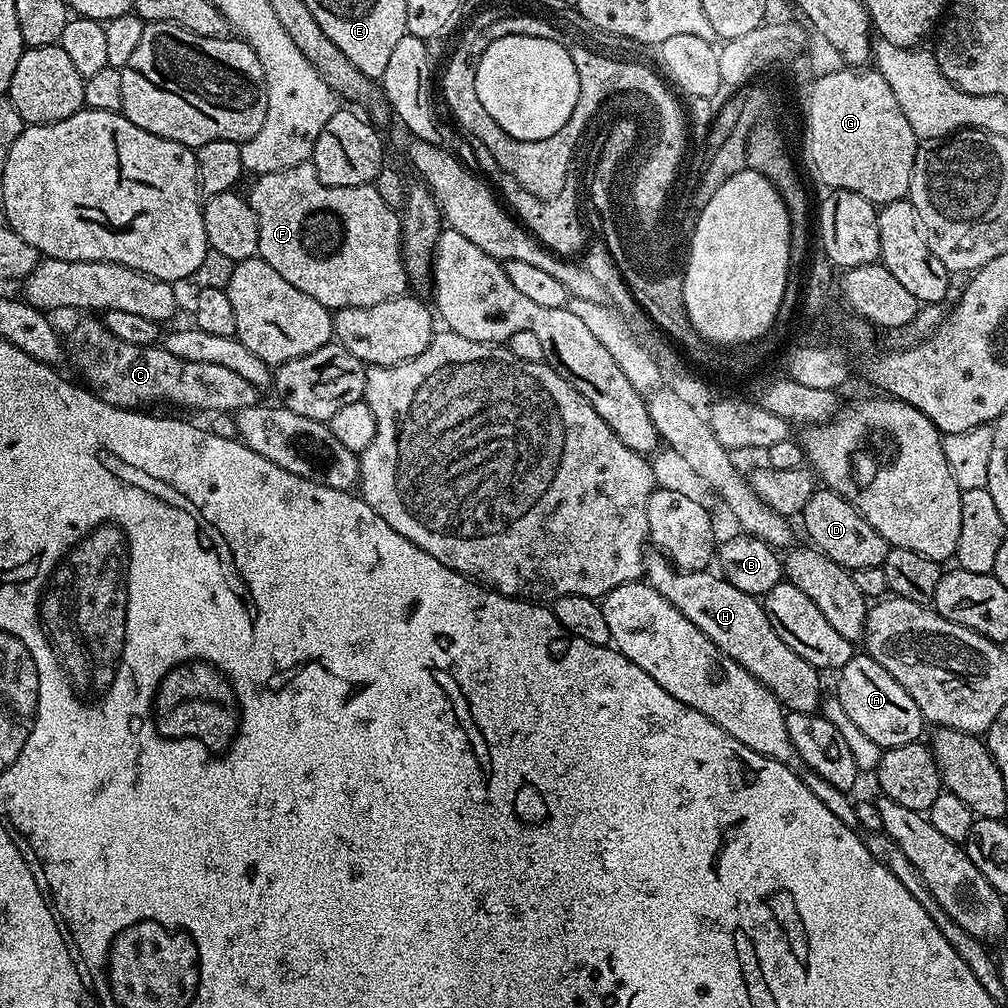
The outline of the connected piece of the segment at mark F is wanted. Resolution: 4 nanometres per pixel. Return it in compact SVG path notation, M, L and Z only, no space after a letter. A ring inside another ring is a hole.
M311 162L290 166L286 170L274 170L274 174L256 176L253 181L252 193L247 193L246 199L258 218L258 255L261 260L266 261L270 266L274 266L274 270L278 270L278 274L282 274L282 278L286 278L286 282L290 282L290 286L294 286L294 290L302 290L302 294L310 294L310 298L322 302L322 306L326 306L330 310L378 306L378 302L393 300L409 291L410 281L404 269L404 259L400 253L400 216L397 209L391 208L386 202L382 202L375 186L372 184L326 186L318 178Z

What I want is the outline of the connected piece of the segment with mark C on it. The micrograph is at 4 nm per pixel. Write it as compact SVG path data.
M88 318L92 320L84 320L76 329L72 332L72 344L76 348L80 348L80 370L84 374L85 378L89 380L87 383L91 385L93 389L98 390L98 395L101 400L106 401L107 404L112 404L116 408L131 408L133 410L139 409L141 406L148 406L144 404L156 404L161 400L164 404L177 404L180 408L197 408L200 412L206 412L205 414L213 413L231 413L243 412L245 408L254 406L258 403L258 390L246 380L242 378L242 374L234 374L234 370L226 370L226 366L218 366L217 364L211 364L210 362L186 362L182 358L174 358L174 354L167 352L163 346L153 346L151 344L143 344L142 346L134 346L133 344L127 344L122 342L118 338L114 338L114 334L110 334L110 330L106 330L103 323L96 318Z

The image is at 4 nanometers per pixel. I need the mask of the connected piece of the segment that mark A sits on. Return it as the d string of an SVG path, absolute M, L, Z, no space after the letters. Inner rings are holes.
M854 654L839 670L834 698L846 710L846 714L873 742L885 748L897 748L917 743L926 729L926 721L918 710L918 702L902 690L900 683L874 658L867 654Z

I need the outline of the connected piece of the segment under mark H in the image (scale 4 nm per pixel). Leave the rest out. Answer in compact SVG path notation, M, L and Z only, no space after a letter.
M659 550L649 551L644 558L643 579L658 590L670 606L682 610L682 614L686 614L686 618L690 618L690 622L714 642L721 656L728 656L754 674L756 681L766 686L788 712L816 712L822 700L821 673L778 638L774 626L770 626L763 603L757 597L738 590L738 586L725 580L723 575L713 572L683 572Z

